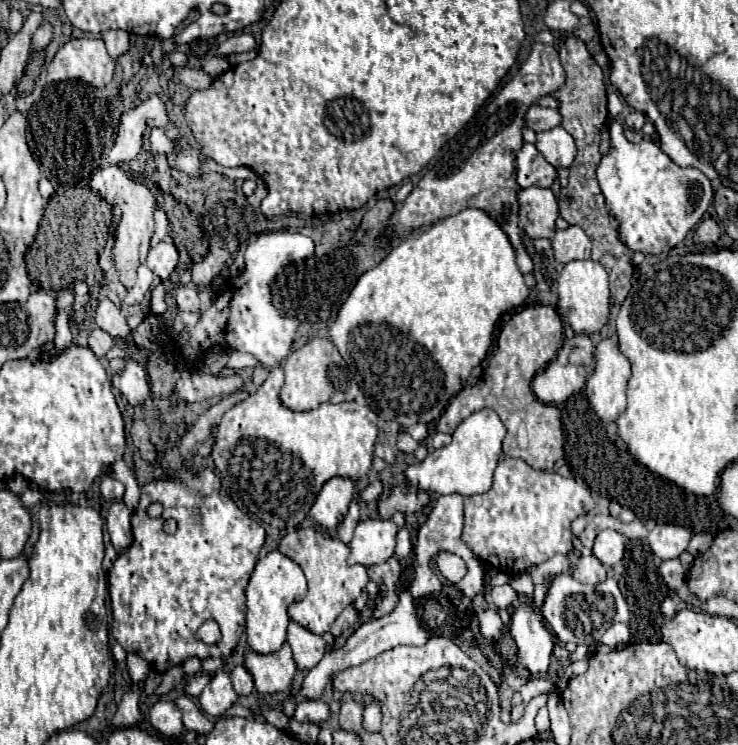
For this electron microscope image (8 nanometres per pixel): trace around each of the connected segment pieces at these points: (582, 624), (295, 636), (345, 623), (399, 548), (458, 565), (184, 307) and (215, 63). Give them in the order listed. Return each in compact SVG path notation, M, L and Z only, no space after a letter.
M558 575L548 585L544 603L540 605L540 613L544 621L550 625L552 633L562 643L588 643L592 645L602 637L602 633L616 621L630 623L630 609L626 605L626 599L622 597L616 579L606 579L598 585L584 585L576 581L572 575Z
M290 621L286 643L292 649L292 657L298 669L312 669L326 653L326 643L320 635L310 633L308 629L300 627L298 623Z
M348 605L348 607L338 615L338 619L334 621L330 633L332 633L334 637L340 637L340 635L346 631L346 627L354 627L354 625L356 625L358 615L360 615L360 611L358 611L354 605Z
M402 527L396 535L396 557L408 557L412 553L412 543L410 543L410 535L408 529Z
M440 553L436 557L436 565L438 565L438 571L452 583L452 585L458 585L462 581L462 577L466 575L466 563L458 557L458 555L452 555L452 553Z
M184 285L174 291L176 303L180 311L198 311L200 301L198 301L198 289L194 285Z
M212 57L208 63L204 63L204 73L214 79L214 77L218 77L220 73L224 73L228 67L230 67L230 65L228 65L228 61L226 61L224 57Z

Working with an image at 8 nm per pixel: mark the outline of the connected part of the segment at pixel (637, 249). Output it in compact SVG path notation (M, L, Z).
M610 93L607 96L608 119L610 119L610 151L608 155L602 157L596 177L600 183L600 191L604 195L608 213L618 219L618 233L620 241L632 249L634 253L644 253L644 255L660 255L664 249L676 247L688 231L702 219L706 213L708 205L712 203L712 187L710 181L704 173L700 173L694 167L678 167L668 155L660 151L660 147L652 141L640 141L640 143L630 143L624 137L622 125L616 121L616 115L622 111L622 99L618 93Z

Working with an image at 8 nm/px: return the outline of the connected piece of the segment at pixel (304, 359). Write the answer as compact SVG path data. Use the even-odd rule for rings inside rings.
M316 337L306 345L298 347L282 361L282 369L286 375L284 387L280 391L282 403L292 411L310 411L316 409L320 403L340 403L340 401L354 401L360 395L360 389L350 375L346 361L336 351L336 345L330 339Z

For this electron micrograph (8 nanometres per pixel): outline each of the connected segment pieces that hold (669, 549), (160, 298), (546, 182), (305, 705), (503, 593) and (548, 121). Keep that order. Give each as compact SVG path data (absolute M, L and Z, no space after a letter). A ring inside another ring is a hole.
M656 525L650 533L648 533L648 543L652 547L652 551L660 557L660 559L676 559L680 553L686 551L688 541L690 541L690 531L680 527L680 525Z
M162 281L154 290L151 291L151 299L149 305L150 313L162 316L166 310L165 302L165 281Z
M524 143L516 155L516 177L522 189L532 185L550 187L556 179L556 169L540 155L540 151L536 151L532 143Z
M302 701L298 703L296 707L296 713L294 713L294 719L298 723L322 723L326 721L330 715L330 709L326 703L322 701Z
M502 585L502 587L494 587L492 589L492 603L496 605L496 609L508 609L512 605L512 601L518 599L516 591L510 585Z
M532 105L524 119L526 119L526 127L530 127L536 133L552 129L552 127L560 125L560 121L562 121L562 117L556 109L548 109L548 107L540 107L540 105Z

